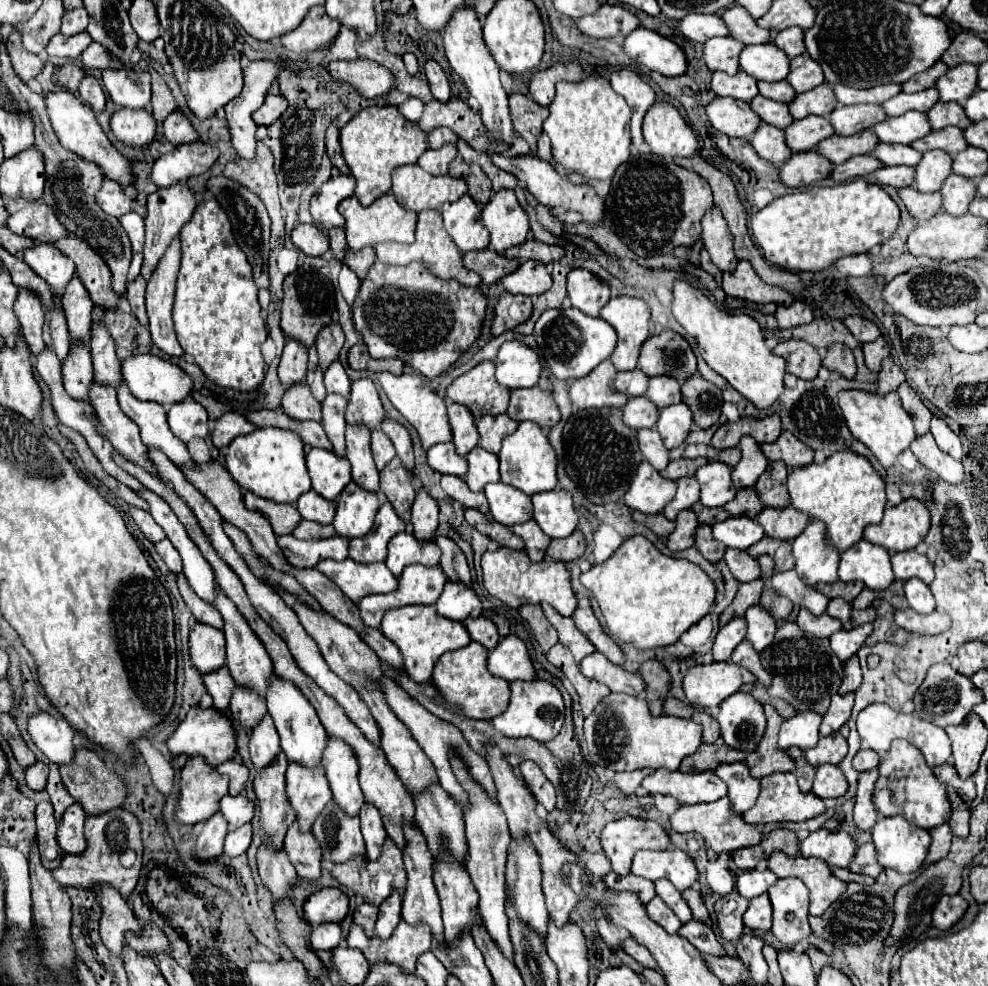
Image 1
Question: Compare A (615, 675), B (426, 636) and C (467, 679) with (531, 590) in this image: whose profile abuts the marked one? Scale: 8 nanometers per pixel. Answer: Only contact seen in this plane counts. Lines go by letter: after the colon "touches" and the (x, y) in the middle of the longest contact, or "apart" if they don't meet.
A: apart
B: apart
C: apart

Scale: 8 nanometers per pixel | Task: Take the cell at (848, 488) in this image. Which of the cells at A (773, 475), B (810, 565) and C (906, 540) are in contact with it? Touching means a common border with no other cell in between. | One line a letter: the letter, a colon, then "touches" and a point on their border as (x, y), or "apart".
A: touches (786, 488)
B: touches (826, 534)
C: touches (874, 523)

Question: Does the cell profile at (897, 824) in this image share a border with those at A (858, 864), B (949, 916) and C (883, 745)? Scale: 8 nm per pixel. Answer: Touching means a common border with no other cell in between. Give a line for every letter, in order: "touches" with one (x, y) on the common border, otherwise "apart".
A: touches (876, 854)
B: apart
C: apart

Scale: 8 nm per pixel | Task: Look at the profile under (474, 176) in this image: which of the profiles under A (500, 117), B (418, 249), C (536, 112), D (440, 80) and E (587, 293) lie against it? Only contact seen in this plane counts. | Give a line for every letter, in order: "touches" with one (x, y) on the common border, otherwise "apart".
A: apart
B: apart
C: apart
D: apart
E: apart

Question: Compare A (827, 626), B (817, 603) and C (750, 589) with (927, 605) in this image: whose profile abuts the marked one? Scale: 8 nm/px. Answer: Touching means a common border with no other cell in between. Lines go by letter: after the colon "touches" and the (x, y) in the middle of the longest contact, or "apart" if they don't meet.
A: apart
B: apart
C: apart

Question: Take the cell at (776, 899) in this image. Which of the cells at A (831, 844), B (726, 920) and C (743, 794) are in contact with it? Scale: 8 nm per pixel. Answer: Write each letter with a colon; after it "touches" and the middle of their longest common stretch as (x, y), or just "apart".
A: apart
B: apart
C: apart

